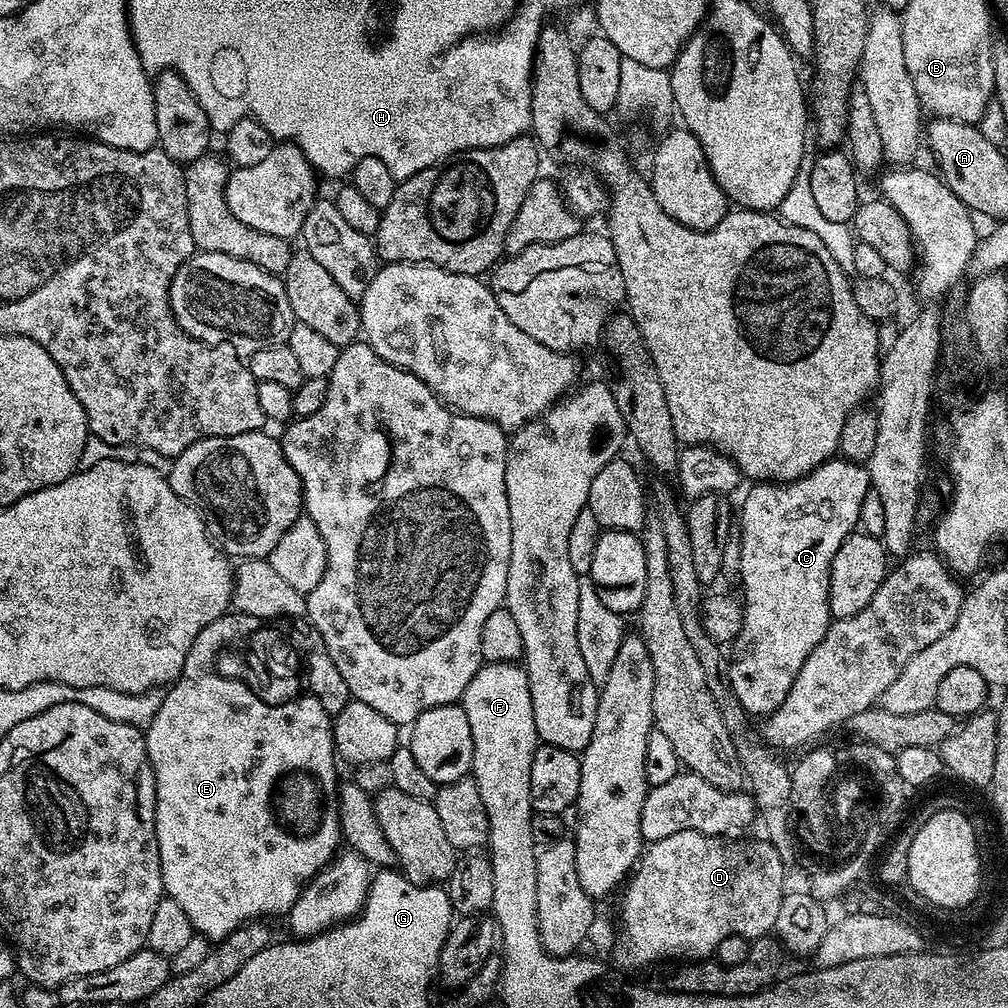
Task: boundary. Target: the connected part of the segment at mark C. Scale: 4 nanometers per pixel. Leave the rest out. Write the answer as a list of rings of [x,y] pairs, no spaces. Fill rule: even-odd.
[[[833,458],[819,464],[810,474],[806,474],[797,480],[789,480],[787,482],[756,482],[751,485],[752,489],[744,496],[744,505],[739,505],[738,521],[742,532],[742,558],[741,558],[741,585],[745,585],[744,596],[742,595],[742,603],[744,605],[744,617],[742,618],[742,630],[736,636],[734,647],[736,649],[730,652],[728,660],[728,669],[730,670],[730,686],[734,686],[734,694],[738,694],[738,702],[742,702],[742,706],[748,711],[749,717],[767,718],[774,710],[778,710],[778,706],[782,706],[782,702],[786,702],[786,694],[790,694],[790,686],[794,686],[794,678],[798,678],[798,670],[802,670],[802,666],[806,662],[806,658],[810,658],[810,654],[814,650],[814,646],[818,646],[818,642],[822,642],[822,638],[826,634],[828,625],[832,623],[832,611],[830,610],[830,566],[834,554],[838,554],[838,546],[842,546],[842,542],[847,536],[851,536],[857,531],[860,523],[860,511],[862,510],[862,498],[866,498],[869,488],[872,486],[872,479],[868,473],[867,467],[862,464],[856,464],[853,460],[845,460],[843,458]]]

